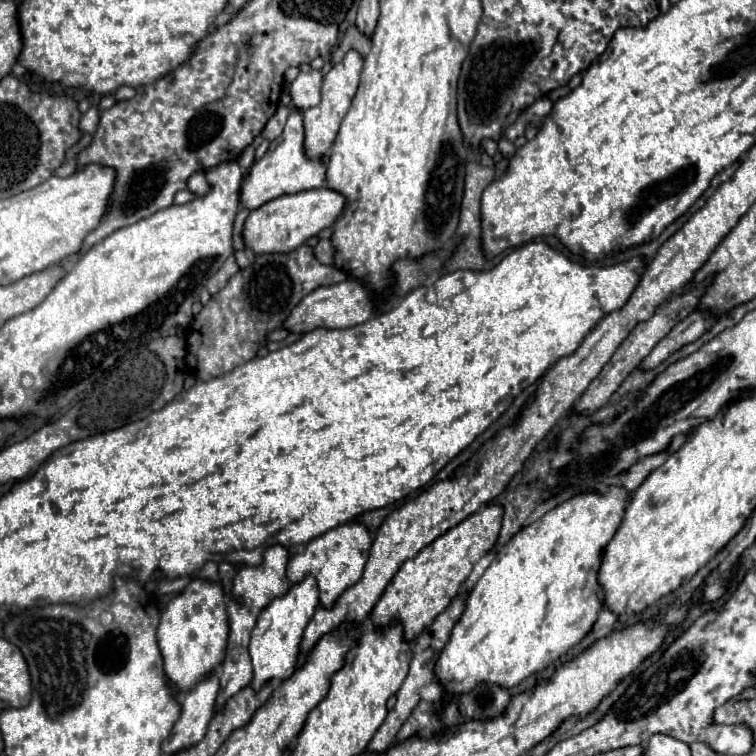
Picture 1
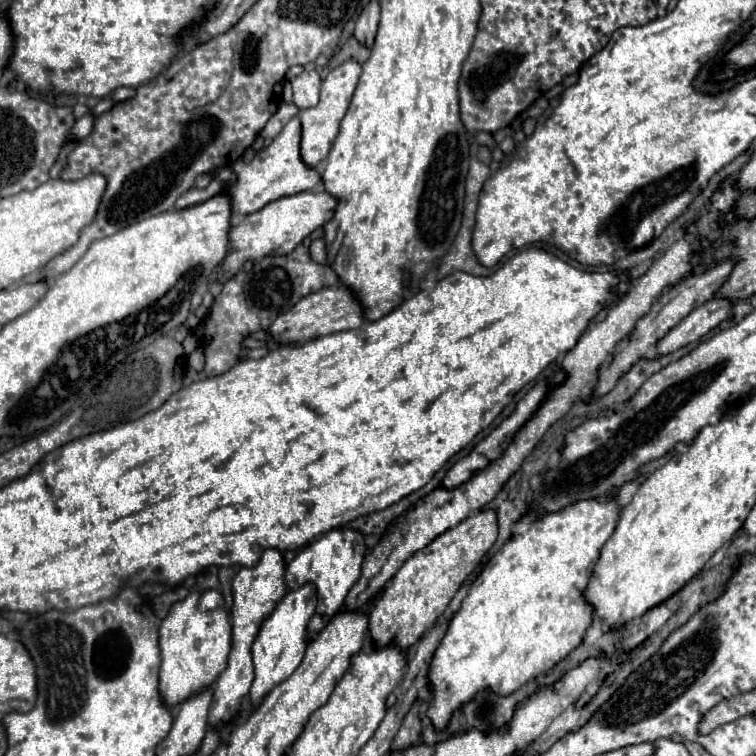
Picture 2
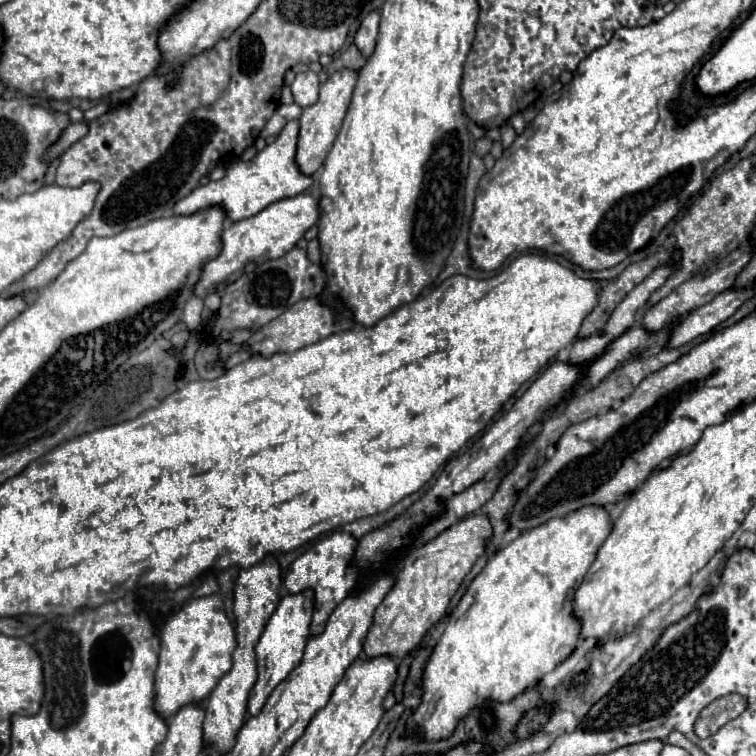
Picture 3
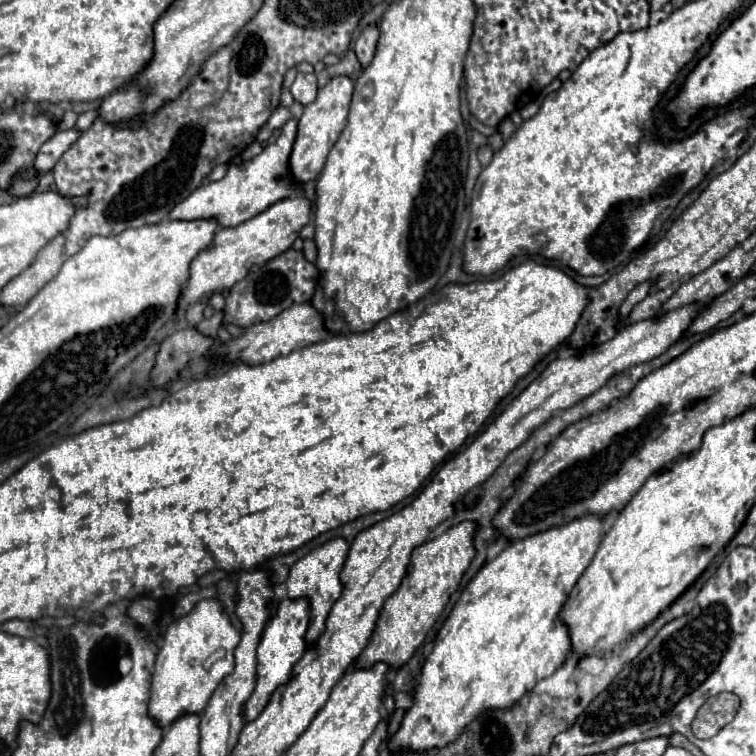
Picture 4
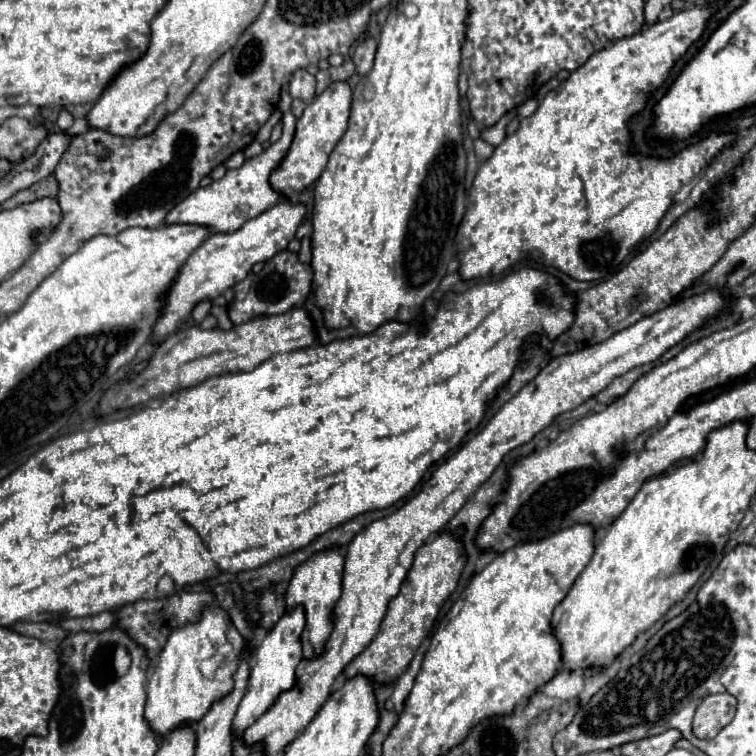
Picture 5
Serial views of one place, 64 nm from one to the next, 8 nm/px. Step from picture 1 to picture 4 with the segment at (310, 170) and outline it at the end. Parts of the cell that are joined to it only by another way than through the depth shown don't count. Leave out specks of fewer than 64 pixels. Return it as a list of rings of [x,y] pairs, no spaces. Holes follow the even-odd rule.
[[[294,118],[288,120],[274,144],[268,144],[256,158],[248,160],[246,164],[230,164],[228,172],[222,180],[196,188],[196,192],[192,192],[186,200],[178,202],[172,208],[170,218],[172,220],[216,218],[220,222],[220,226],[238,226],[238,224],[250,220],[252,216],[260,214],[274,202],[298,194],[302,190],[302,184],[298,180],[294,180],[290,166],[288,166],[292,146],[296,140],[296,128],[298,128],[298,122]]]

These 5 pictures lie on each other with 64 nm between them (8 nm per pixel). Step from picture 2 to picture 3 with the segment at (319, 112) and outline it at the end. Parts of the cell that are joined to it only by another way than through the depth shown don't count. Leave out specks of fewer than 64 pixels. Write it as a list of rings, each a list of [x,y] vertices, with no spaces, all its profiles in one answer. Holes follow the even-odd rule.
[[[342,68],[340,72],[334,72],[320,86],[320,100],[314,106],[304,108],[300,116],[300,136],[298,136],[298,150],[296,150],[296,162],[304,174],[314,174],[324,164],[324,158],[330,152],[338,136],[338,130],[342,126],[342,120],[346,116],[346,110],[350,106],[356,80],[358,80],[358,72],[352,68]]]

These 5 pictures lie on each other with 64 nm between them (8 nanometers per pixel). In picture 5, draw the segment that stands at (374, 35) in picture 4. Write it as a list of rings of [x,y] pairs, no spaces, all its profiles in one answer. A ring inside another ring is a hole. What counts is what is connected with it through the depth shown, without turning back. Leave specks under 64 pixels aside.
[[[366,38],[362,40],[356,50],[354,50],[354,64],[356,64],[356,70],[364,76],[370,72],[372,64],[374,64],[374,54],[376,54],[376,40],[374,38]]]

